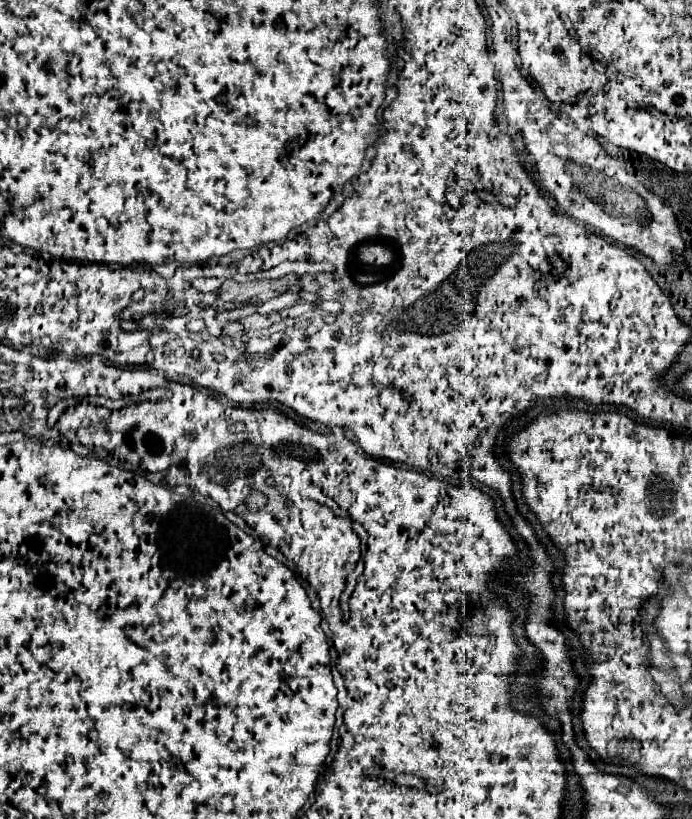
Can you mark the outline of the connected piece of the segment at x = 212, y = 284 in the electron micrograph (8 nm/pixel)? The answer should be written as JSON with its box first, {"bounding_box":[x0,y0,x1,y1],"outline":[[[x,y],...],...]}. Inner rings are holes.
{"bounding_box":[193,278,224,293],"outline":[[[197,278],[193,281],[193,287],[202,293],[209,293],[217,290],[224,280],[224,278]]]}

